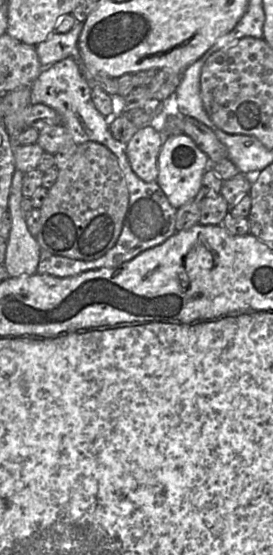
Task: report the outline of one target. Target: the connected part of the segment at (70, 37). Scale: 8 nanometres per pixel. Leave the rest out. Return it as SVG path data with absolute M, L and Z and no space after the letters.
M76 22L67 33L52 33L45 41L36 45L36 52L43 67L68 57L78 59L78 41L83 28L83 22Z

